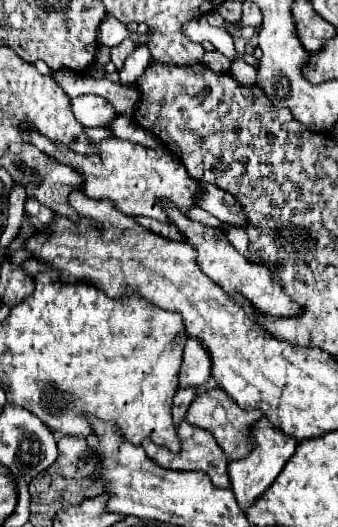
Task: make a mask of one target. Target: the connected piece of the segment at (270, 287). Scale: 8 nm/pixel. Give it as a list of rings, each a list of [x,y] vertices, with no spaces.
[[[166,207],[166,215],[168,215],[168,221],[172,225],[178,227],[180,235],[182,235],[182,241],[190,243],[196,247],[198,251],[198,265],[202,267],[202,271],[212,279],[212,281],[218,281],[220,287],[224,287],[228,293],[230,291],[238,291],[242,293],[258,311],[266,313],[266,315],[272,315],[272,317],[292,317],[292,315],[298,315],[302,309],[298,303],[294,303],[282,289],[280,285],[276,283],[274,277],[270,277],[270,271],[264,267],[264,265],[254,265],[250,261],[246,261],[232,245],[230,241],[226,239],[226,235],[220,231],[220,229],[212,229],[208,225],[202,225],[202,223],[196,223],[196,221],[190,221],[182,211],[178,211],[176,207]]]

